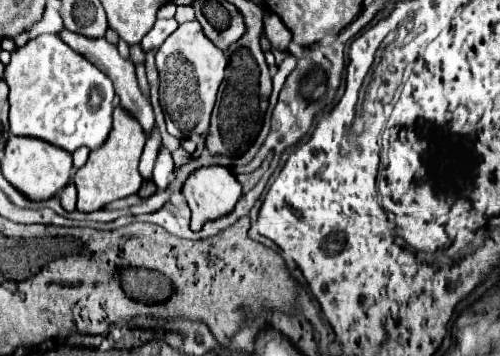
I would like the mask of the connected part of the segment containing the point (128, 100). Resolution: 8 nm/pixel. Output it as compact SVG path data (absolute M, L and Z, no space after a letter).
M63 29L63 31L59 33L59 37L61 37L61 39L63 39L71 49L75 49L77 53L81 53L81 55L83 55L83 57L87 57L89 61L93 61L93 65L97 65L99 69L103 69L103 71L105 71L105 75L107 75L107 77L113 81L113 85L115 85L115 93L117 93L117 95L119 95L119 99L121 99L121 107L123 107L123 109L127 109L129 113L133 113L133 117L137 117L137 121L141 123L143 131L149 135L149 133L151 133L151 129L153 129L155 117L153 117L153 109L151 109L149 99L141 93L141 89L139 89L139 85L137 85L135 65L133 65L133 63L129 63L129 61L125 61L125 59L119 55L117 47L115 47L115 45L111 45L111 43L107 43L107 39L105 39L105 37L101 37L101 39L83 37L83 35L73 33L73 31L69 31L69 29Z

